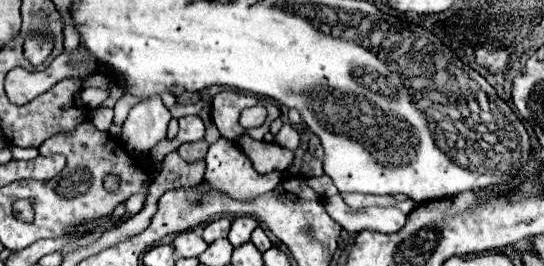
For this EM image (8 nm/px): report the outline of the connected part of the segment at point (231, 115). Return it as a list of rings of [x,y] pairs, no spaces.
[[[222,91],[214,97],[212,101],[212,119],[220,131],[220,135],[232,143],[238,141],[238,137],[244,133],[244,129],[238,123],[238,117],[242,113],[242,109],[246,107],[254,107],[254,105],[266,105],[268,109],[268,117],[264,121],[262,127],[258,129],[250,129],[248,135],[252,139],[262,139],[264,133],[270,131],[270,123],[280,117],[280,111],[276,105],[272,105],[270,101],[260,101],[254,95],[244,95],[238,91]]]

